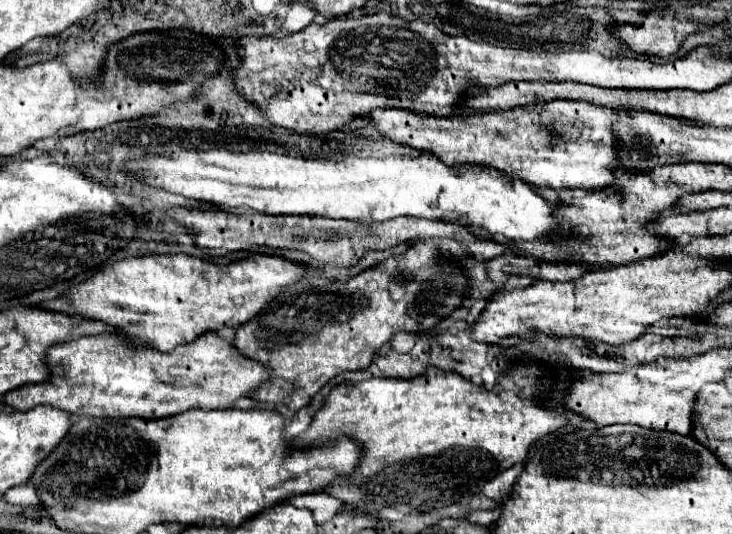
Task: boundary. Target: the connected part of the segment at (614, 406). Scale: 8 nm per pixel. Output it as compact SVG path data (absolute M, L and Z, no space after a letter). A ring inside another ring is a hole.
M658 358L656 362L630 366L622 374L586 374L578 376L572 384L570 394L564 398L564 408L580 414L596 426L606 424L638 424L652 430L666 430L676 434L690 432L690 418L694 412L694 392L682 386L678 372L678 360ZM668 366L672 370L668 370Z

